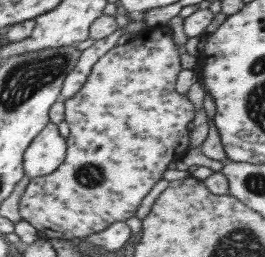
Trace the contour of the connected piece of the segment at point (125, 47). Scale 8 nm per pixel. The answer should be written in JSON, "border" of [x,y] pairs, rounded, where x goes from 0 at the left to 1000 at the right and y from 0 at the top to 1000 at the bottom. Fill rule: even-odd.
{"border":[[[608,97],[532,113],[483,163],[445,163],[374,222],[351,261],[343,261],[336,300],[302,331],[298,346],[272,374],[230,385],[242,409],[238,471],[253,479],[260,502],[260,521],[249,537],[249,599],[208,665],[155,689],[125,689],[109,700],[68,794],[68,829],[79,856],[117,872],[136,891],[147,922],[162,914],[158,922],[189,922],[192,930],[279,938],[343,911],[362,911],[370,899],[392,895],[415,868],[468,864],[472,852],[502,844],[525,790],[532,790],[532,774],[562,751],[562,735],[600,696],[611,696],[608,681],[630,658],[630,642],[660,626],[713,576],[709,549],[717,533],[706,510],[706,479],[725,471],[736,424],[698,366],[675,366],[653,342],[679,272],[683,253],[675,245],[675,198],[668,195],[664,160],[653,152],[645,121],[626,101]]]}

